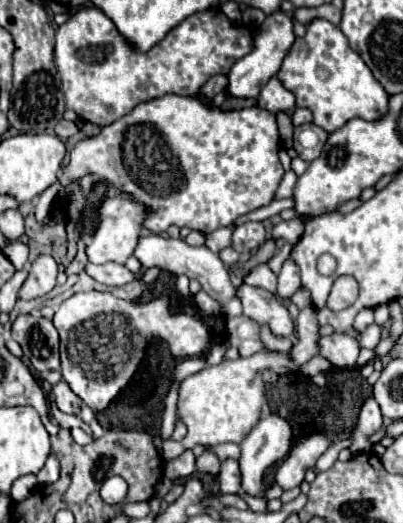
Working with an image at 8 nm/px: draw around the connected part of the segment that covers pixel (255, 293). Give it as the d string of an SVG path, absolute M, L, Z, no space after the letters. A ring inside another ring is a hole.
M239 286L237 296L243 304L243 314L255 320L259 326L269 326L269 330L279 338L291 338L295 332L293 320L283 304L275 300L275 296L263 288Z

